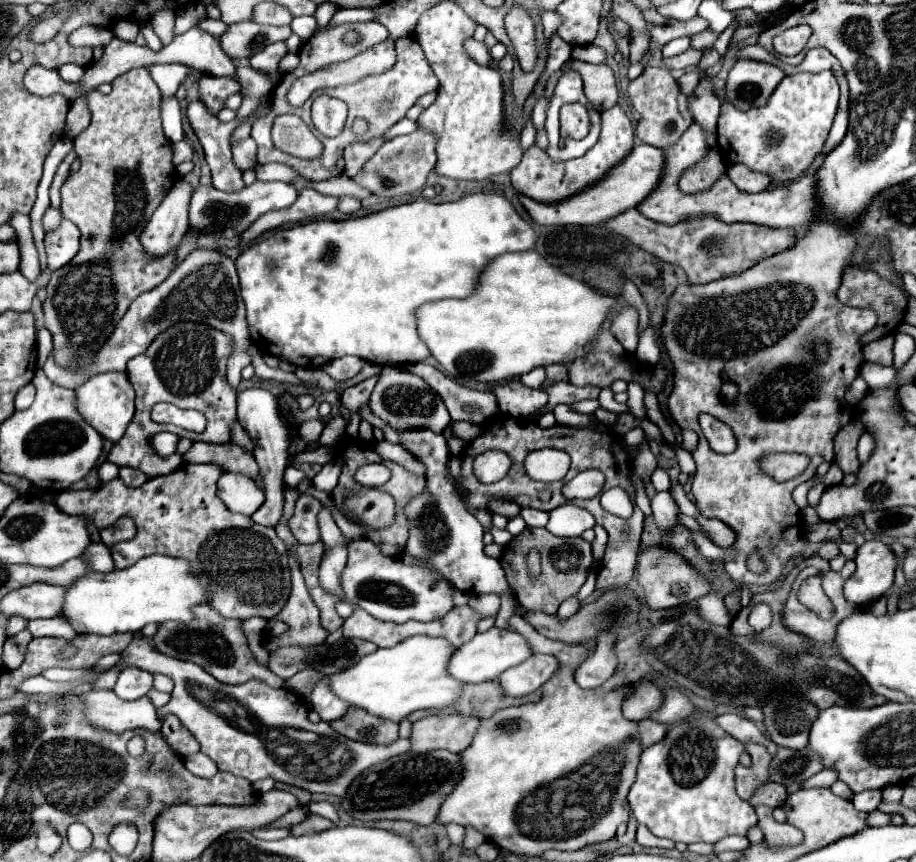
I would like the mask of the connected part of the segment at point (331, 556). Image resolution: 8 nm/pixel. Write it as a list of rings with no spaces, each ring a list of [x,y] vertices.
[[[332,547],[328,549],[328,553],[324,555],[322,563],[320,563],[320,583],[326,591],[338,595],[342,601],[344,593],[340,589],[340,573],[344,569],[344,561],[346,561],[346,547]]]

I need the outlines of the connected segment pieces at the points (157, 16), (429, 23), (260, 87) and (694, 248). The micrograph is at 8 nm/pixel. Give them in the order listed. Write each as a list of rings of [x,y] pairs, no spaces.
[[[170,7],[158,9],[150,19],[154,33],[160,37],[164,45],[168,45],[174,39],[174,21],[176,21],[176,13]]]
[[[440,1],[428,9],[418,25],[416,39],[424,55],[440,79],[436,101],[418,117],[418,129],[428,129],[436,135],[436,167],[438,175],[450,179],[484,181],[490,175],[512,171],[524,151],[520,139],[514,137],[504,123],[504,89],[498,69],[478,65],[464,49],[464,41],[474,35],[476,21],[472,21],[454,1]]]
[[[238,67],[238,77],[248,89],[248,95],[238,109],[238,119],[244,119],[256,107],[258,97],[266,97],[272,91],[272,85],[268,85],[268,77],[264,77],[264,73],[254,73],[252,67]]]
[[[628,209],[628,213],[614,217],[614,221],[604,223],[602,227],[622,237],[628,237],[634,245],[660,257],[662,261],[680,265],[686,271],[690,285],[702,285],[744,273],[746,269],[754,267],[758,261],[790,249],[796,241],[794,229],[772,229],[754,223],[728,225],[718,221],[716,217],[692,217],[676,225],[662,225],[644,217],[638,209]]]

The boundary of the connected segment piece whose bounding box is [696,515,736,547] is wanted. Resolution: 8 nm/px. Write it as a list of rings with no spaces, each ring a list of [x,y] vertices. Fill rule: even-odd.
[[[702,515],[696,517],[702,530],[709,535],[709,538],[720,547],[730,547],[736,540],[736,534],[725,523],[719,519],[706,519]]]

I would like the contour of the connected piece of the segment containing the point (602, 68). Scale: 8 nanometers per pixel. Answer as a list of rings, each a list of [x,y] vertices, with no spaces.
[[[568,59],[562,69],[570,69],[570,67],[580,71],[588,103],[596,111],[606,111],[606,109],[616,105],[618,89],[616,89],[614,73],[608,65],[590,65],[590,63],[584,63],[584,61]]]

